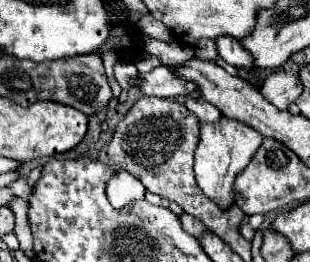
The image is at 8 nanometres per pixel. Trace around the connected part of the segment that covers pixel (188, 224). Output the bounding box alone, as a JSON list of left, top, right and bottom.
[179,213,207,237]

